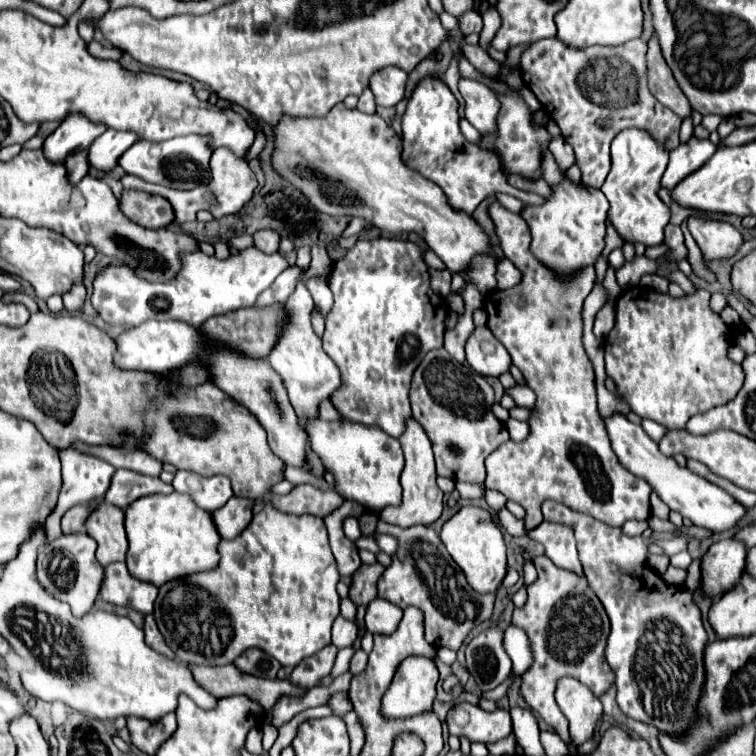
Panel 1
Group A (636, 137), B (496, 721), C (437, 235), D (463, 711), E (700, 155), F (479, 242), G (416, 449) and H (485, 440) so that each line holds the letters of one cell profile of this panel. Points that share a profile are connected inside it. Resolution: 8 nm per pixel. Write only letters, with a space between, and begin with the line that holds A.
A
B D
C F
E
G
H

